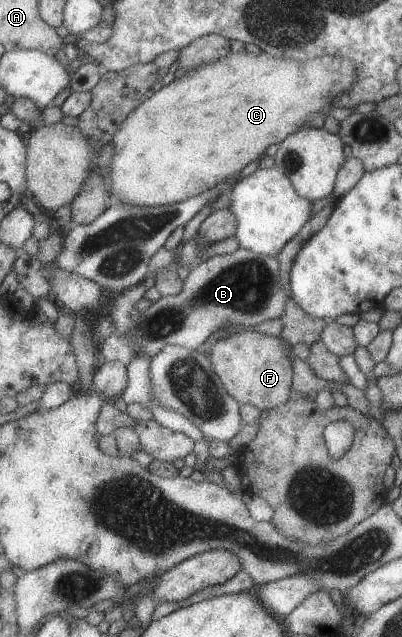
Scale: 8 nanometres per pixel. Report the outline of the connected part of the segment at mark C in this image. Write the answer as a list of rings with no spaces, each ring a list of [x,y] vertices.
[[[245,50],[241,52],[230,52],[227,56],[217,58],[215,62],[202,64],[201,66],[185,71],[179,78],[174,78],[172,82],[166,86],[162,86],[159,90],[145,99],[133,112],[129,112],[121,122],[121,126],[117,128],[117,132],[111,138],[111,146],[113,146],[113,156],[109,160],[109,172],[107,172],[107,180],[103,182],[108,194],[111,196],[112,203],[123,202],[135,204],[139,208],[143,206],[163,206],[165,204],[173,204],[186,198],[203,194],[205,190],[211,190],[213,186],[221,184],[225,178],[239,174],[241,170],[252,162],[261,159],[265,150],[271,144],[279,144],[284,138],[290,134],[297,132],[301,127],[305,127],[307,120],[315,114],[327,114],[328,110],[333,108],[331,100],[343,94],[345,90],[349,90],[355,82],[357,74],[355,74],[355,66],[347,60],[347,58],[339,58],[339,56],[319,56],[311,60],[273,60],[271,56],[261,51],[259,54],[250,53]]]

